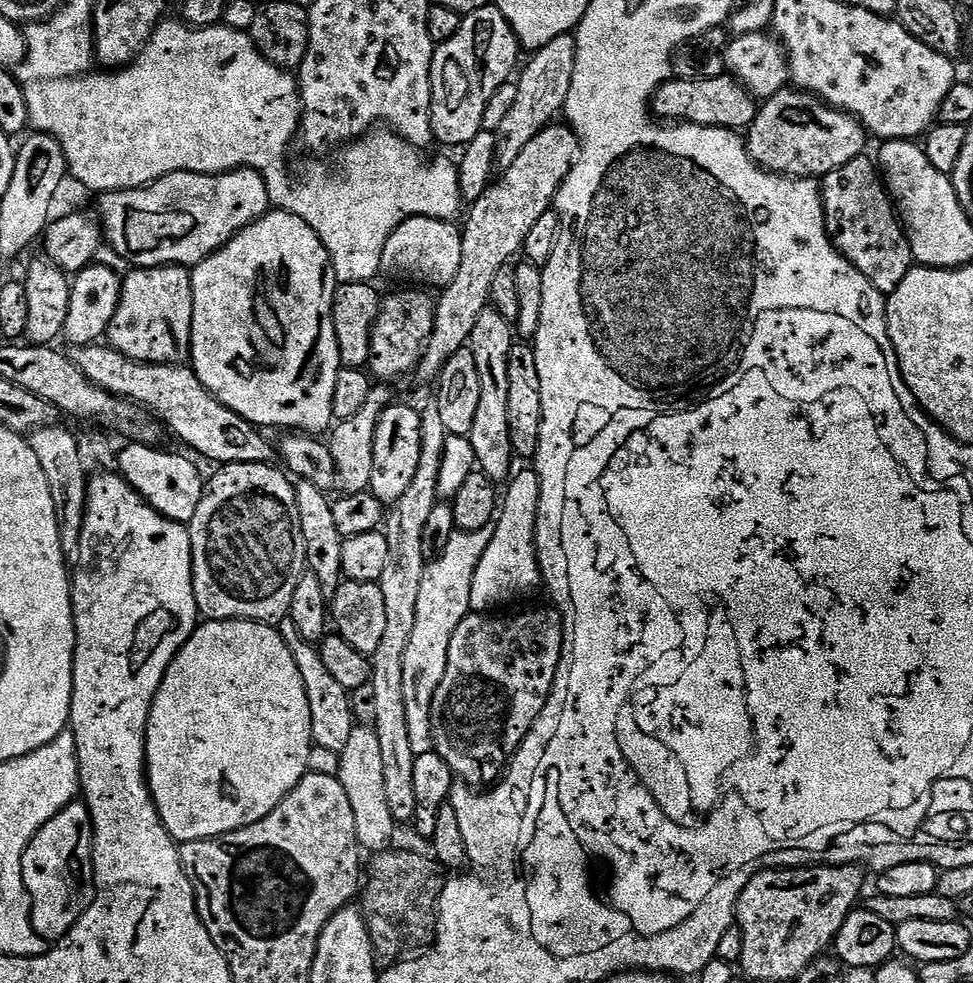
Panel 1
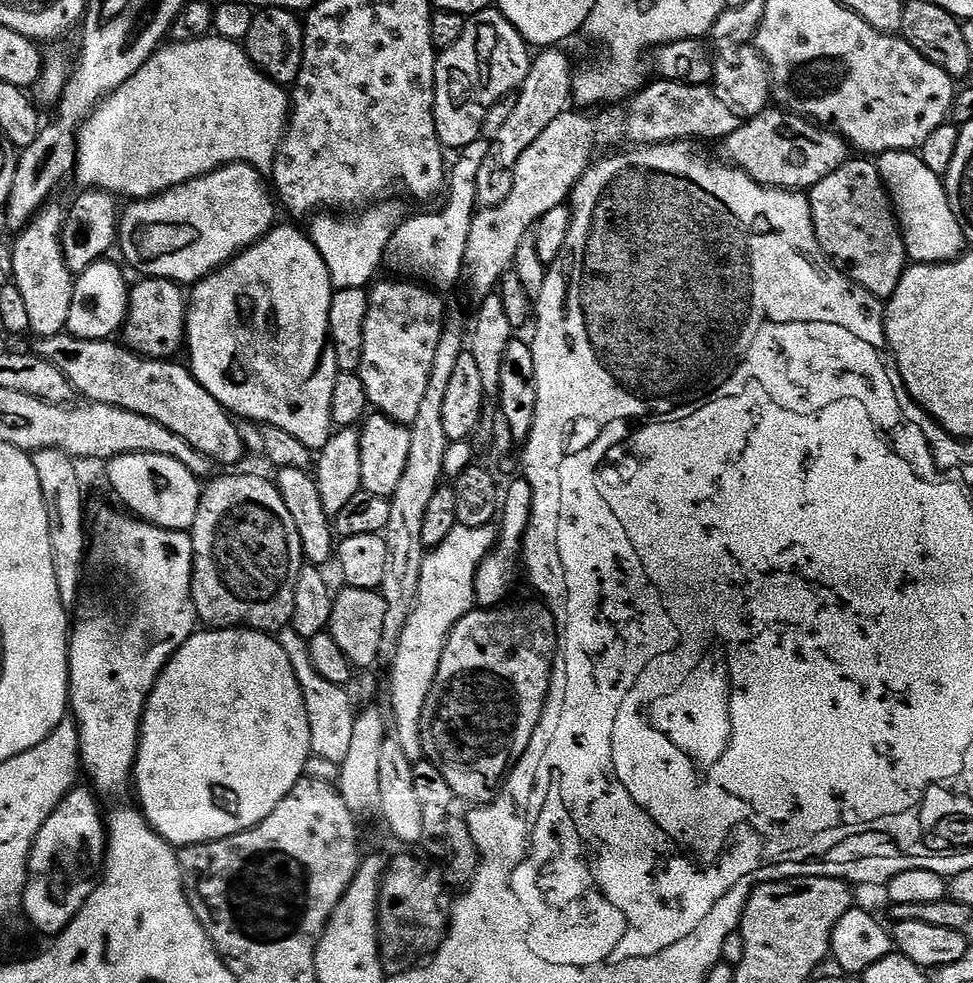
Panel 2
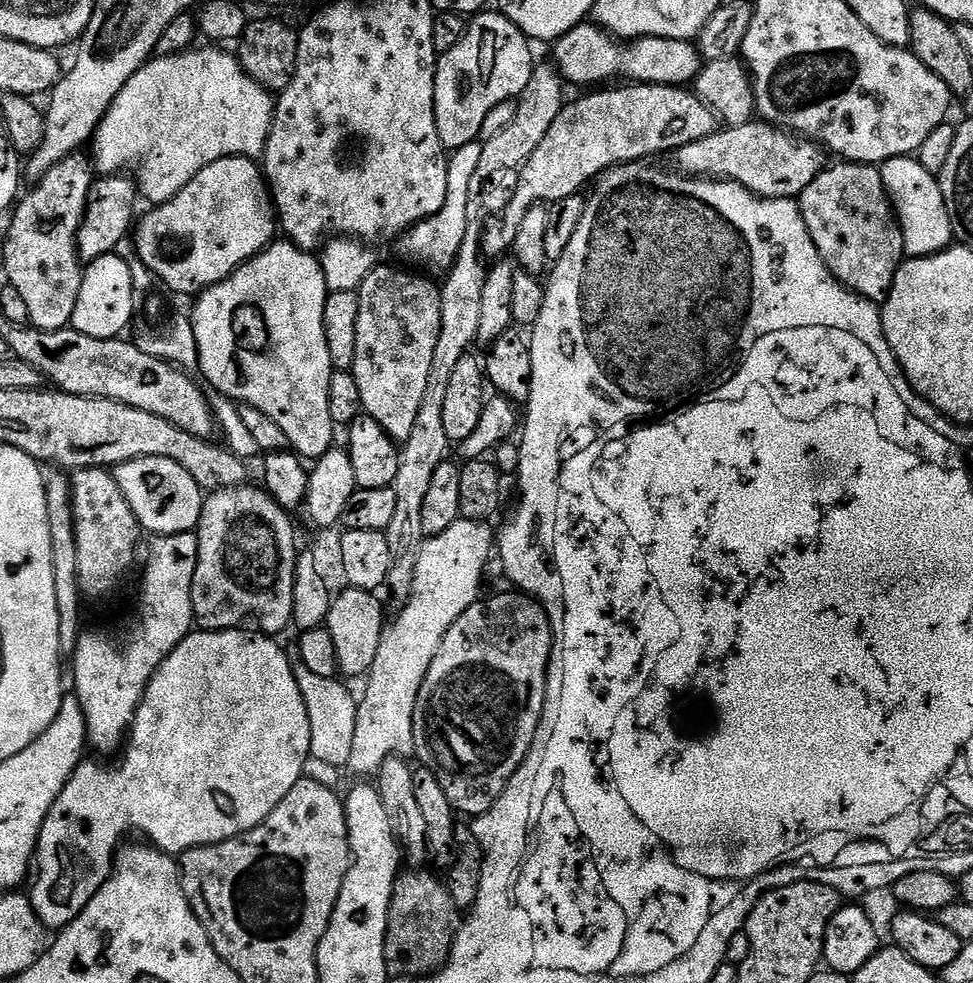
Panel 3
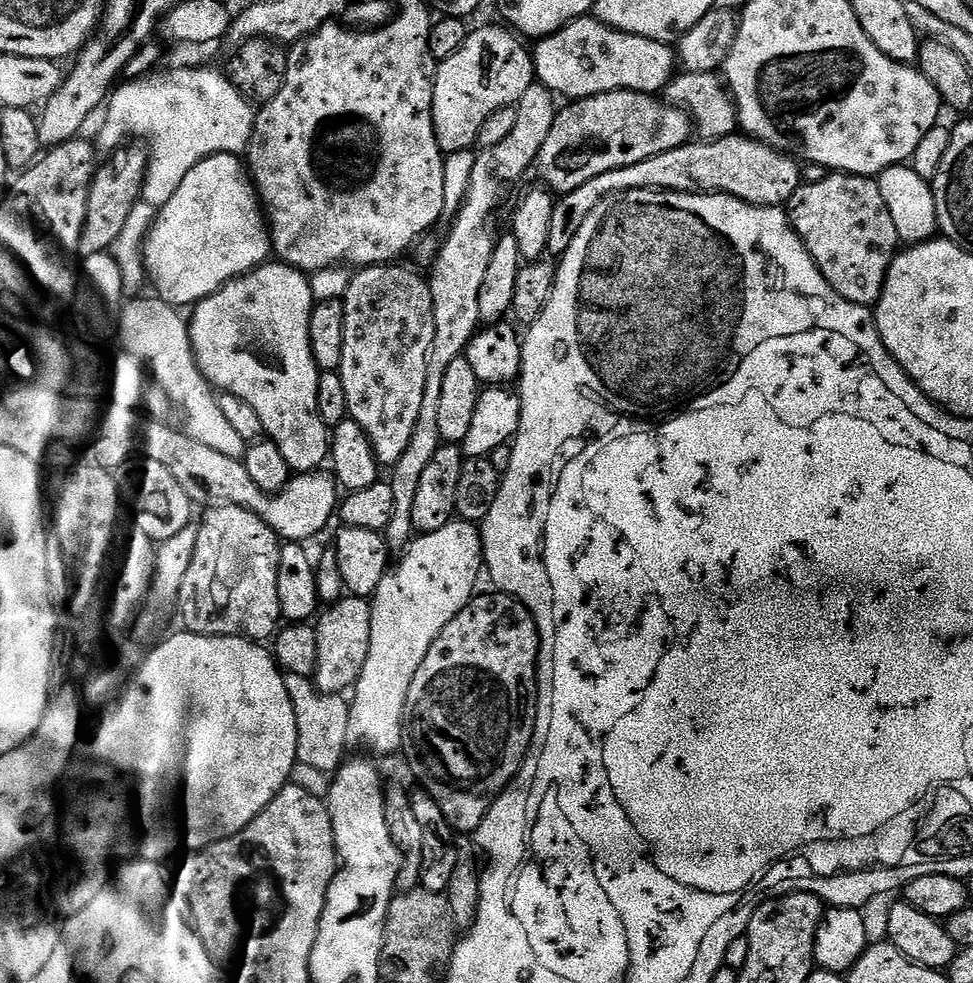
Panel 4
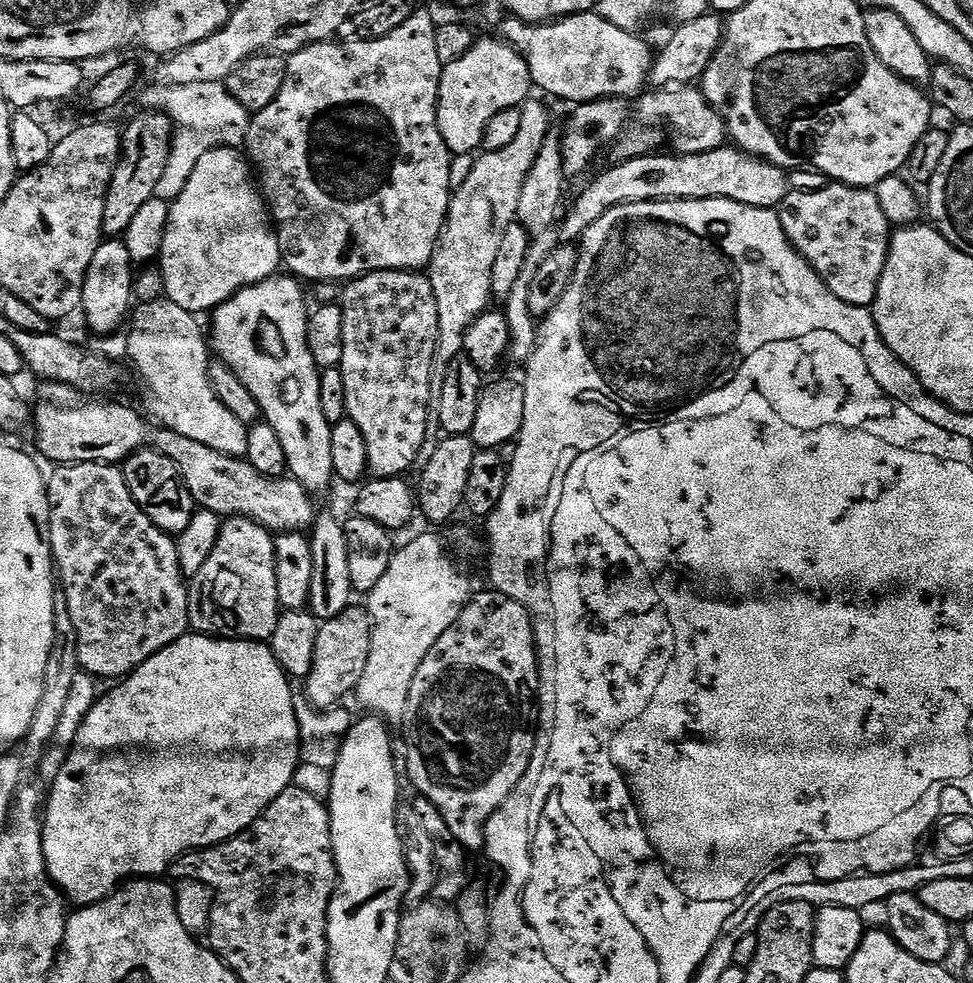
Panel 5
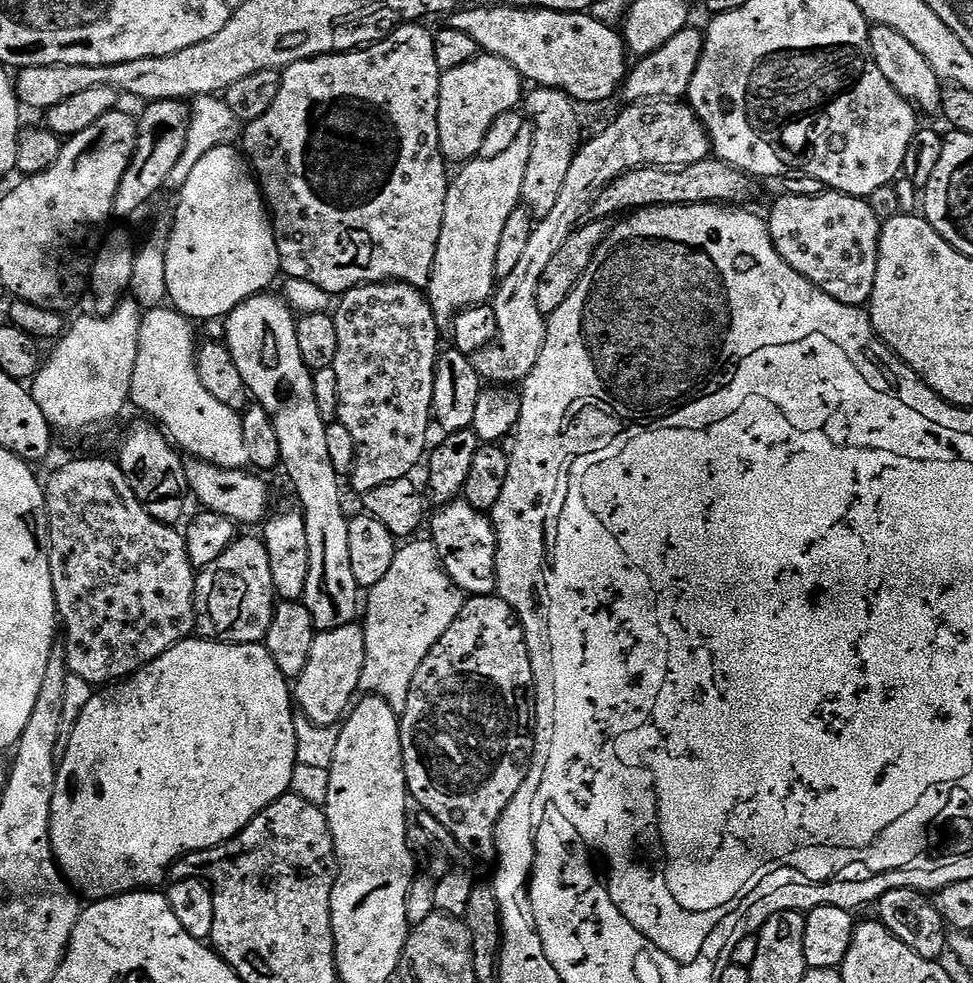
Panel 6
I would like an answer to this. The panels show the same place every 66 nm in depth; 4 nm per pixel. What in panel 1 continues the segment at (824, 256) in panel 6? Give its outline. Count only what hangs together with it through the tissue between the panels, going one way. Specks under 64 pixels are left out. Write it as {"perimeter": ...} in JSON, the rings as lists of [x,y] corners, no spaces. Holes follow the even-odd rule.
{"perimeter":[[[867,155],[838,166],[823,177],[820,197],[824,203],[824,221],[832,245],[843,254],[882,293],[898,290],[898,282],[914,266],[904,225],[896,215],[892,197],[880,174],[877,161]]]}

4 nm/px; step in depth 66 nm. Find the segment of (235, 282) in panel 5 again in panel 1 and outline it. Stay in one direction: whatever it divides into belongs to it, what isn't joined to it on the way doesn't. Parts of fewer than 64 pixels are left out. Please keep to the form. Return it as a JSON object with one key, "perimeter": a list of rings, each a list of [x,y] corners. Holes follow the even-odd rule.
{"perimeter":[[[249,168],[215,176],[175,172],[158,178],[145,188],[105,192],[99,200],[98,223],[107,247],[109,244],[115,255],[138,268],[201,264],[247,224],[270,211],[266,182]]]}

